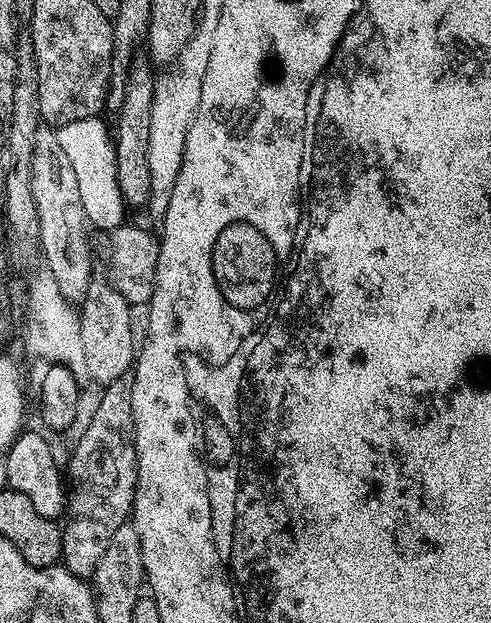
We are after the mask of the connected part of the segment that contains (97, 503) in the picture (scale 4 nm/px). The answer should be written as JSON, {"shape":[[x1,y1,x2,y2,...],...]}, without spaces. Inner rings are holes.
{"shape":[[125,375,114,379,109,385,103,386,100,402,92,409,92,418,88,421,88,426,84,429,84,434,76,441,76,446,72,449,72,458,68,461,68,469,72,472,72,477,76,480,76,486,71,486,70,496,66,501,66,516,62,521,62,551,60,552,60,561,65,569,69,569,76,577,85,579,91,578,98,567,98,559,102,559,102,555,106,552,106,547,110,547,110,539,114,535,114,531,118,531,118,527,122,527,129,520,132,512,132,500,134,499,134,491,136,490,136,436,134,435,134,407,132,406,132,378]]}

